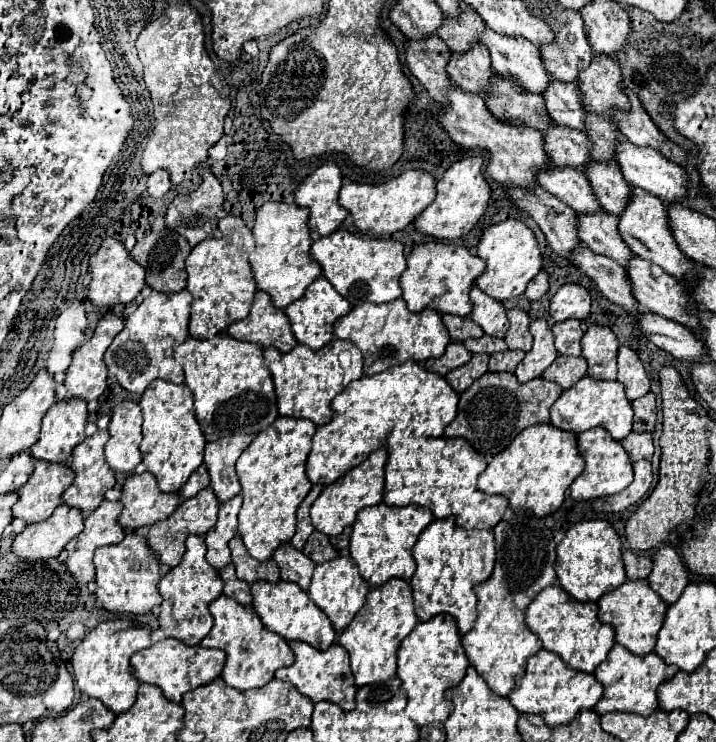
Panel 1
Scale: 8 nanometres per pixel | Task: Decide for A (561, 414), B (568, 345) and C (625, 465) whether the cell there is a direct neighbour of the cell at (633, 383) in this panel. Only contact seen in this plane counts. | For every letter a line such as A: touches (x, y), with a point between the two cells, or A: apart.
A: touches (624, 389)
B: apart
C: apart

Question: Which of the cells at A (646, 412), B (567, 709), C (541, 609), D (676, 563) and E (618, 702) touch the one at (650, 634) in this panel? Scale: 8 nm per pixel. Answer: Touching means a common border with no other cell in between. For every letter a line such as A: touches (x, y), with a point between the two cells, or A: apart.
A: apart
B: apart
C: touches (606, 622)
D: touches (656, 592)
E: touches (631, 651)

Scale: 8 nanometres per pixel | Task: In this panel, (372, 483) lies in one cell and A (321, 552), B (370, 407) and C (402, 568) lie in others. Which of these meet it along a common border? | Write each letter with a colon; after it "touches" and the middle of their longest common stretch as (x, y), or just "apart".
A: touches (322, 532)
B: touches (354, 466)
C: touches (357, 513)

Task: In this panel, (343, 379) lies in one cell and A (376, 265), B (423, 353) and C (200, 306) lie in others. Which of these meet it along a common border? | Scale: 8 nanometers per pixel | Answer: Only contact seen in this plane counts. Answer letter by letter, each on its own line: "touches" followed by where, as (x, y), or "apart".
A: apart
B: touches (357, 348)
C: apart

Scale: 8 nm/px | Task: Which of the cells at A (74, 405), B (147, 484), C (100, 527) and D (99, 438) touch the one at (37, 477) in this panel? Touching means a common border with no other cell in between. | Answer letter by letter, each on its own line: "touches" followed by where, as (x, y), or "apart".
A: touches (52, 462)
B: apart
C: apart
D: touches (71, 481)

